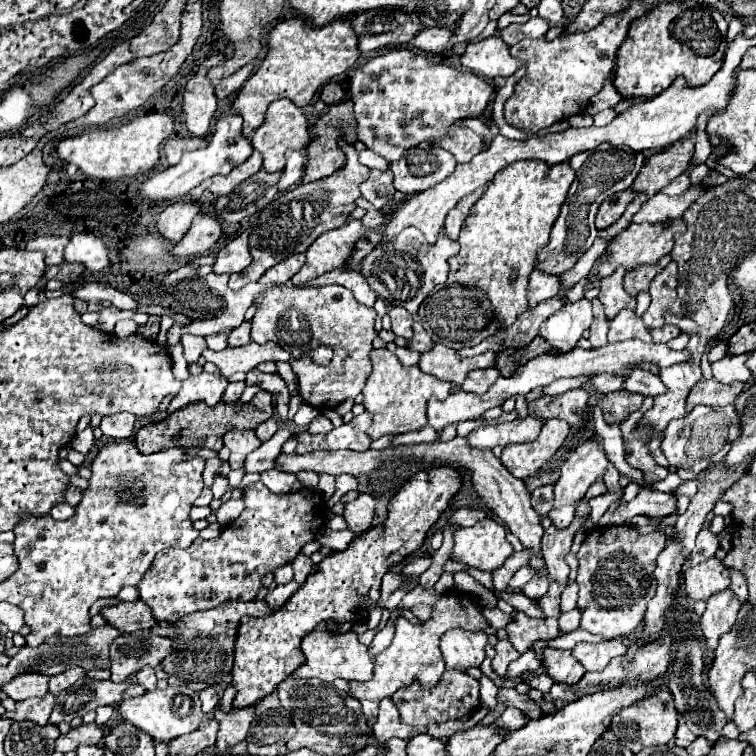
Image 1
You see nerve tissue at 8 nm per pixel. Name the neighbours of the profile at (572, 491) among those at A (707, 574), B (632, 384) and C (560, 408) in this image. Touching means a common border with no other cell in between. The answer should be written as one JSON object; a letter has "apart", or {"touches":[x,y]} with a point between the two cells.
{"A":"apart","B":"apart","C":"apart"}

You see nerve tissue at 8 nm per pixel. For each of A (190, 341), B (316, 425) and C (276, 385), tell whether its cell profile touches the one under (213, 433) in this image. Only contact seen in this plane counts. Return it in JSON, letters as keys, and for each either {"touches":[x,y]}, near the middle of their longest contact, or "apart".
{"A":"apart","B":"apart","C":{"touches":[272,398]}}

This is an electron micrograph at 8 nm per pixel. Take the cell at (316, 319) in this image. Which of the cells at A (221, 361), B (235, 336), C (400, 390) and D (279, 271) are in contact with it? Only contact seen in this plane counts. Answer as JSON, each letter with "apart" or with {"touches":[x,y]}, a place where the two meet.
{"A":{"touches":[275,343]},"B":{"touches":[250,330]},"C":{"touches":[370,370]},"D":{"touches":[277,284]}}

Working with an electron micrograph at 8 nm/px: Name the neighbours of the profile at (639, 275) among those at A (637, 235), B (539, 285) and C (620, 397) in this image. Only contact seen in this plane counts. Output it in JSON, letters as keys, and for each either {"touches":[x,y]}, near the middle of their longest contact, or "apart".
{"A":{"touches":[648,263]},"B":"apart","C":"apart"}

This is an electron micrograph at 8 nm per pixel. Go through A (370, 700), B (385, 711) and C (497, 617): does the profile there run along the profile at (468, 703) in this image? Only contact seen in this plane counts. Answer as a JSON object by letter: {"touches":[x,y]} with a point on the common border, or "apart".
{"A":{"touches":[421,682]},"B":{"touches":[400,717]},"C":"apart"}

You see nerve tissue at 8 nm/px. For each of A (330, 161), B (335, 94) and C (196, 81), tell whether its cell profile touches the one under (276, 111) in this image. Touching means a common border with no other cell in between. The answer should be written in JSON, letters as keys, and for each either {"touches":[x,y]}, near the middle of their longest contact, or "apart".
{"A":{"touches":[308,130]},"B":"apart","C":"apart"}

